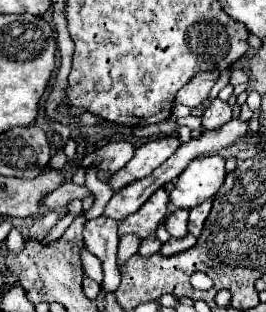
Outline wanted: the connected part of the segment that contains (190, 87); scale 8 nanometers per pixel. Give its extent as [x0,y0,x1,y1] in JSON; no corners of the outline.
[176,71,220,107]

